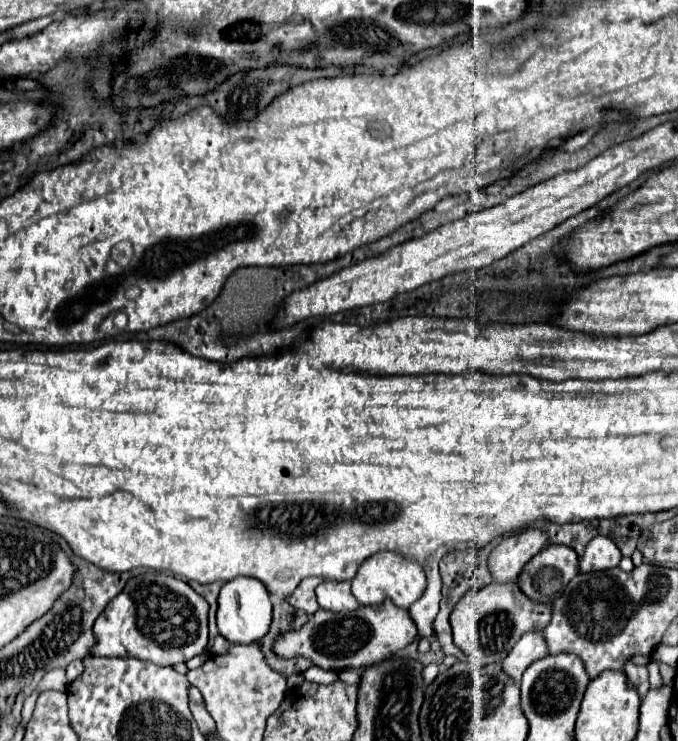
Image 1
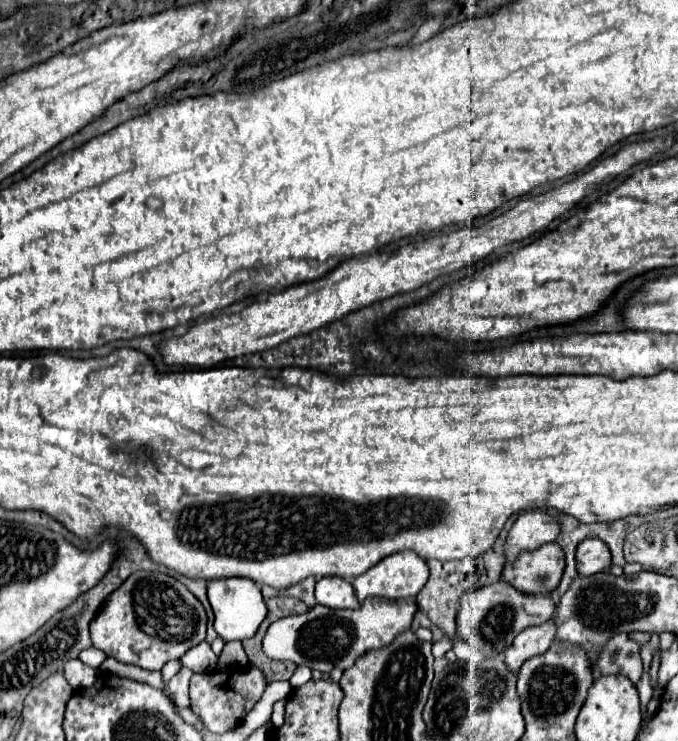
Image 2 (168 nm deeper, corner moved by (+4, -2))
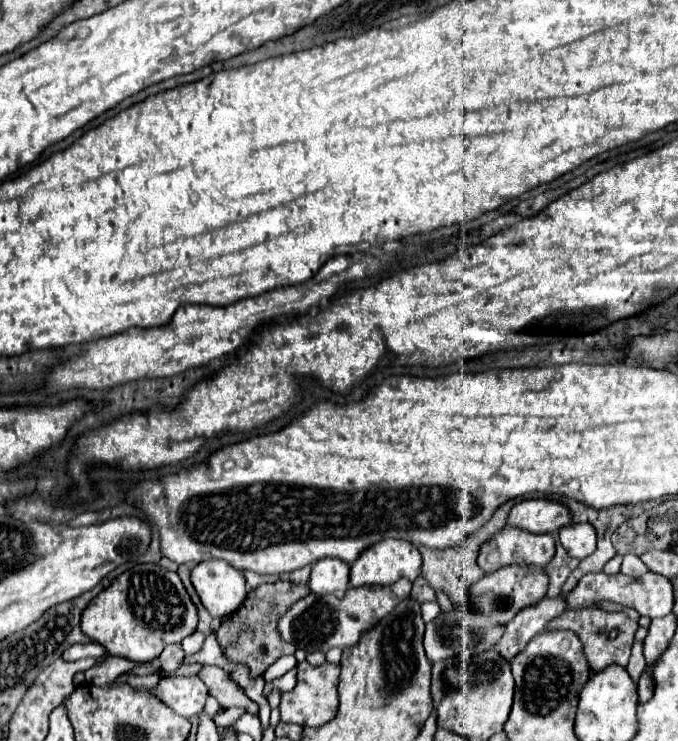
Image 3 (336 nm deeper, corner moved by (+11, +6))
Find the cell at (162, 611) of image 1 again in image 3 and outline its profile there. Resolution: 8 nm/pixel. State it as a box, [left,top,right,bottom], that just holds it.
[81,564,197,662]

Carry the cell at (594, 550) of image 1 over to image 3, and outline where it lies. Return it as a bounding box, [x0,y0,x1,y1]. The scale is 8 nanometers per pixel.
[559,524,597,560]

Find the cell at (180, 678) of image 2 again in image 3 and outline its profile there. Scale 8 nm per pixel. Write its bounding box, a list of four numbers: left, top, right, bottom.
[159,644,185,676]

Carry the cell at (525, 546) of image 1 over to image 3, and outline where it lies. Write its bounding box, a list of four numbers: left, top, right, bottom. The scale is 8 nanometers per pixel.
[507,500,569,534]

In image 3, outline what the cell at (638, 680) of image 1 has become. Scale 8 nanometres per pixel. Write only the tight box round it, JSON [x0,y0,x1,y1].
[549,606,637,672]

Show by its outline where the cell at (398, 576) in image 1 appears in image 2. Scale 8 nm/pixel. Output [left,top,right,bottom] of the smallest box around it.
[354,552,428,600]

